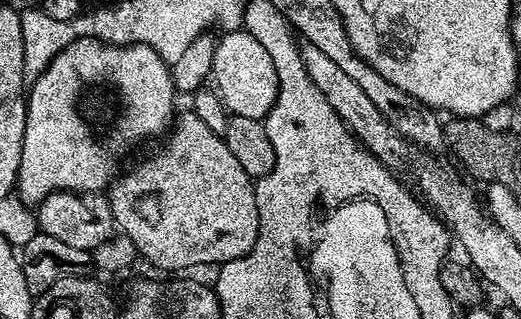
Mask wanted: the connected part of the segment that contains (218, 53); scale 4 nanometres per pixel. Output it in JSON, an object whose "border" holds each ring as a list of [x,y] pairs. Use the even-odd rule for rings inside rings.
{"border":[[[245,29],[230,31],[217,40],[214,51],[214,83],[231,114],[237,118],[263,120],[280,91],[280,79],[267,48]]]}

